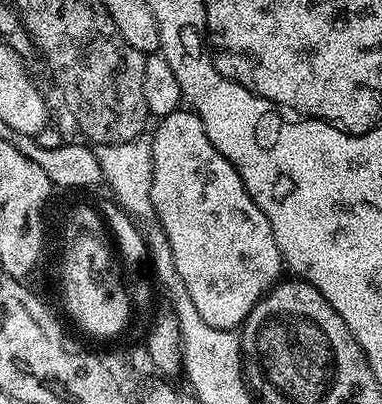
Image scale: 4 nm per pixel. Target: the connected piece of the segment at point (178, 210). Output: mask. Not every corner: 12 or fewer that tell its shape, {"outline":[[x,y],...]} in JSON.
{"outline":[[182,107],[151,134],[151,202],[203,323],[283,277],[271,223]]}

